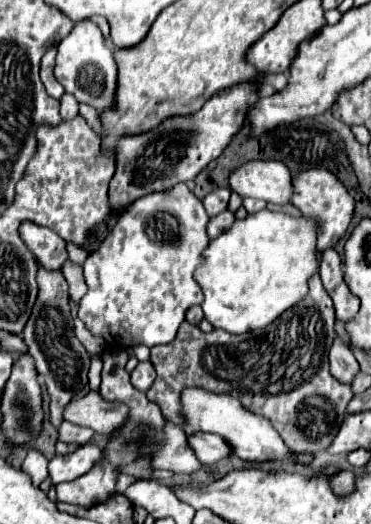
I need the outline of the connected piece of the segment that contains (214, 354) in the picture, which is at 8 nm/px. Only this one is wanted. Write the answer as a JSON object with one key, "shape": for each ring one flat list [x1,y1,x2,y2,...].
{"shape":[[319,275,309,281,309,295,287,309,265,329,243,335,215,329,203,333,187,321,179,327,173,343,151,349,157,379,147,399,161,407,161,413,185,429,181,415,181,393,187,387,201,387,211,393,237,397,245,409,265,417,293,451,325,451,353,397,351,385,343,385,329,373,329,345,335,341,335,309]]}

